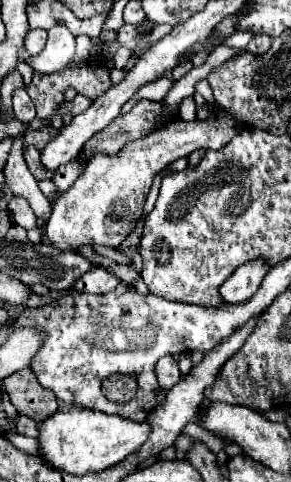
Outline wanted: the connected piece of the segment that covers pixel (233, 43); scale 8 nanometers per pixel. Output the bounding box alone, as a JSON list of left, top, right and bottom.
[223,31,252,50]

